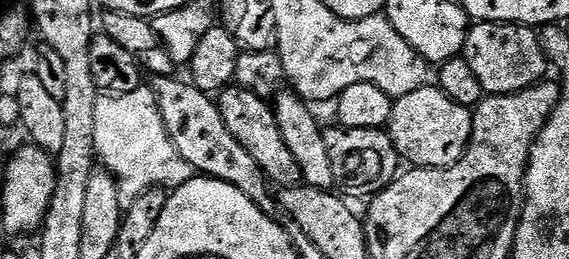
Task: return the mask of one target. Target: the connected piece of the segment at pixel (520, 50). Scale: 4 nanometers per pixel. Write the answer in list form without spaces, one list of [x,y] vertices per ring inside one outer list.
[[[475,22],[468,29],[462,57],[467,59],[488,95],[516,94],[548,77],[549,61],[540,35],[518,22]]]

